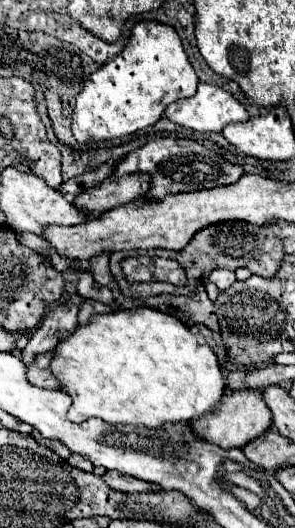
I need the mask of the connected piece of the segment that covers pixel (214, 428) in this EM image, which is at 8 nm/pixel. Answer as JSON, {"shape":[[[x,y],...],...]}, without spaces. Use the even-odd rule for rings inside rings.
{"shape":[[[244,388],[238,392],[226,392],[222,398],[222,406],[218,406],[214,414],[206,414],[206,418],[198,418],[198,422],[192,422],[190,426],[192,426],[194,438],[216,444],[224,450],[230,450],[230,448],[244,448],[250,440],[264,434],[270,424],[272,424],[270,410],[262,402],[260,390]]]}

